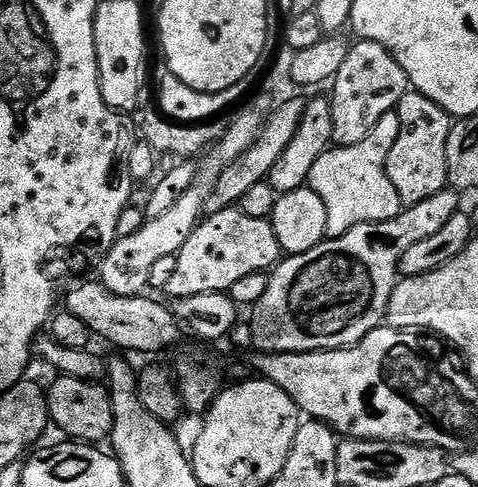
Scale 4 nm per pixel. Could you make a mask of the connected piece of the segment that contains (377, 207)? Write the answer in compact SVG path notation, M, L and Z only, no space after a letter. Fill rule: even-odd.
M389 112L380 118L380 122L376 122L374 132L368 134L364 142L356 142L356 146L334 146L316 158L308 187L320 194L324 210L328 210L327 237L342 236L361 224L379 224L391 220L404 211L400 194L396 186L392 186L392 178L388 178L386 169L388 154L392 146L396 146L399 134L398 113Z

